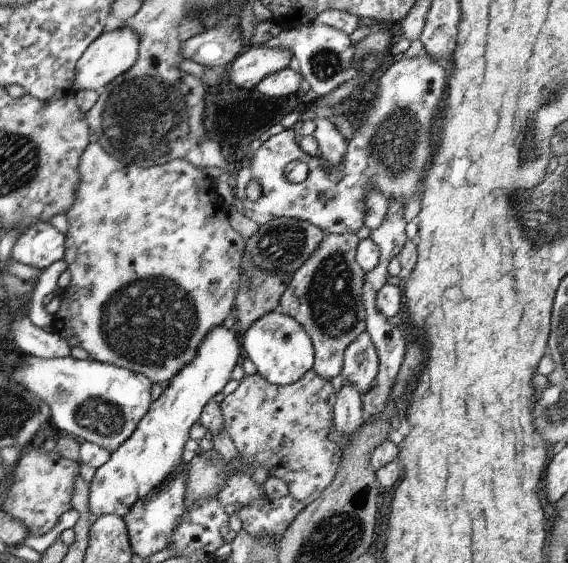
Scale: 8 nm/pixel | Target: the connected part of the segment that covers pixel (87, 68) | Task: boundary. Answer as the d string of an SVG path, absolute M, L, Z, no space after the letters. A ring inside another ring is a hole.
M120 27L102 33L102 39L98 39L98 43L94 43L94 47L86 51L86 55L81 55L82 63L77 63L78 87L74 87L74 90L100 91L118 76L125 74L136 63L136 60L140 59L139 41L138 35L130 27Z

